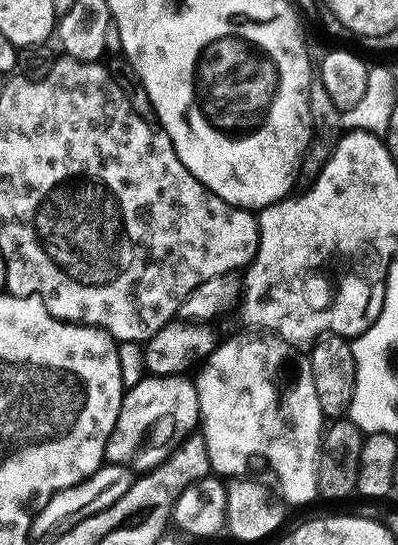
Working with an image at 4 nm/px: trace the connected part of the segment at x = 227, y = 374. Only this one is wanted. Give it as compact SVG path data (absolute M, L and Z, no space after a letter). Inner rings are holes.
M251 335L248 341L227 341L216 344L215 349L202 362L198 370L199 377L194 378L197 399L199 400L199 416L201 432L209 447L209 459L212 470L216 474L243 473L250 463L251 457L264 452L268 440L264 428L274 409L279 403L280 390L275 389L275 380L279 377L279 368L289 354L288 342L274 335Z

